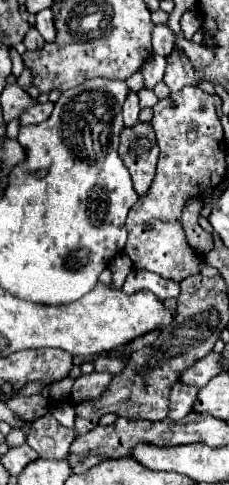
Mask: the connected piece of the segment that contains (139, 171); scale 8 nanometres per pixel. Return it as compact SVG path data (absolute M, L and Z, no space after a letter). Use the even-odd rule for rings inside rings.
M148 122L126 126L120 134L118 152L132 174L134 190L138 192L138 196L144 196L154 180L154 170L160 154L154 128Z

